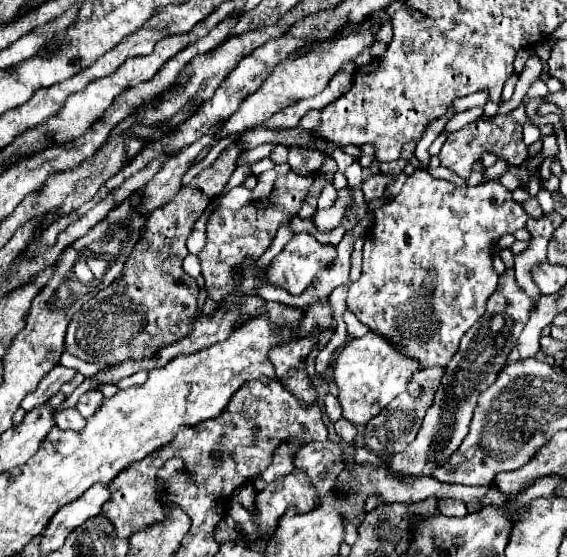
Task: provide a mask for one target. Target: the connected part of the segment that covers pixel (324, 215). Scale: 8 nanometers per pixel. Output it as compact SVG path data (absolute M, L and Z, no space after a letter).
M344 187L344 189L338 189L338 197L334 201L332 207L328 209L318 209L314 213L314 223L316 223L316 229L320 233L330 233L334 231L342 221L344 217L348 217L348 211L352 209L352 189L350 187Z

